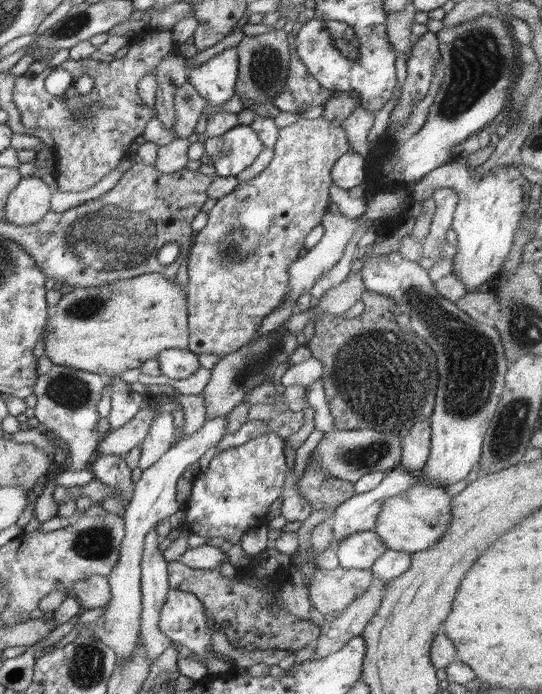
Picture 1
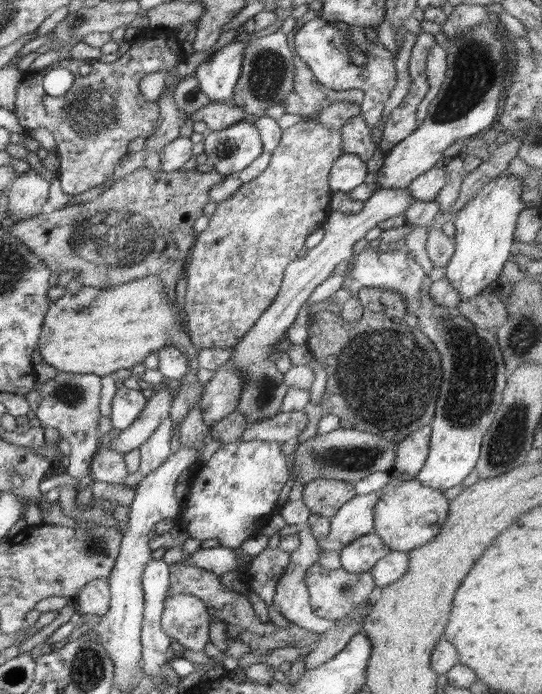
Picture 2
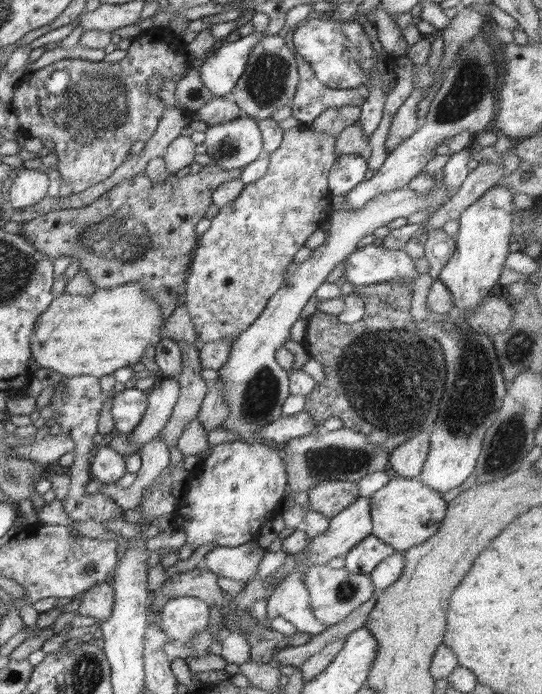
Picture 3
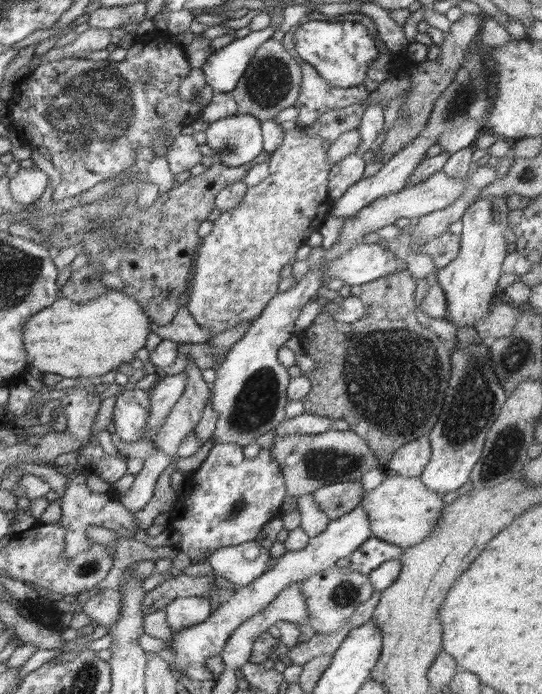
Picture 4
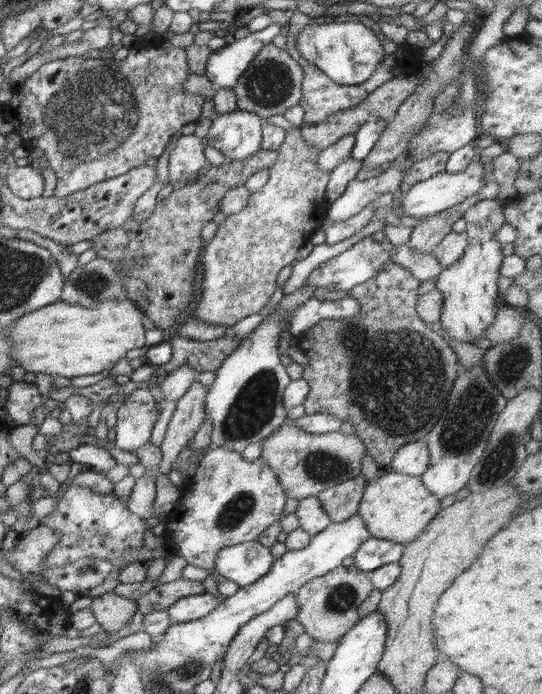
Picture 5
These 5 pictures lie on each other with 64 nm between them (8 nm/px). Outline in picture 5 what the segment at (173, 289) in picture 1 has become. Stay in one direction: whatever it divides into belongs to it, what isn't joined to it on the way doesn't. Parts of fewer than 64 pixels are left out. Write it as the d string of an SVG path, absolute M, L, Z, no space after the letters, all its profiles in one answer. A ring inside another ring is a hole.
M113 298L94 308L62 300L26 313L8 330L12 359L28 373L65 376L68 379L95 375L126 358L128 351L145 346L144 306L127 298ZM200 381L192 383L192 388L177 401L176 408L168 423L164 441L160 444L164 460L160 464L160 474L170 471L178 455L193 441L206 416L206 396L208 388Z

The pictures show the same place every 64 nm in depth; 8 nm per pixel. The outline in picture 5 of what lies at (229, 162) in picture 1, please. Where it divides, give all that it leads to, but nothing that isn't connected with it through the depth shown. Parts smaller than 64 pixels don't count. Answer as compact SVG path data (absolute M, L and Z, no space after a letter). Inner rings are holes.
M238 109L217 117L206 136L206 146L222 152L227 162L246 160L261 149L264 122L261 116Z

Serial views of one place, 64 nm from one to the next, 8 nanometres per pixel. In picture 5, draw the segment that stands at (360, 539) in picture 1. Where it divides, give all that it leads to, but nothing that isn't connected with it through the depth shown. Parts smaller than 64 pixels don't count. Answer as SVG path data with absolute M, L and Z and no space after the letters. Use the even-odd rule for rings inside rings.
M370 537L353 554L355 564L360 570L372 572L389 562L399 562L405 545L381 538Z

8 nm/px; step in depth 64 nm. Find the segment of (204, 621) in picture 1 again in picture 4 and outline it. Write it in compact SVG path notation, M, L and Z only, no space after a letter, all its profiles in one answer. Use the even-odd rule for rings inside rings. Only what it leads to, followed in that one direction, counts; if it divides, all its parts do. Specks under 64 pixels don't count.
M181 597L170 602L164 611L173 634L205 621L212 614L209 598Z

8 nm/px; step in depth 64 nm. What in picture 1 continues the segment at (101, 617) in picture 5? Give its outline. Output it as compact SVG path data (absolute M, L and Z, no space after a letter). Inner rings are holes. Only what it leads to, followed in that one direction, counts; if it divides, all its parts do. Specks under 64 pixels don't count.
M95 574L73 584L71 595L82 606L82 611L106 607L111 600L107 577Z

